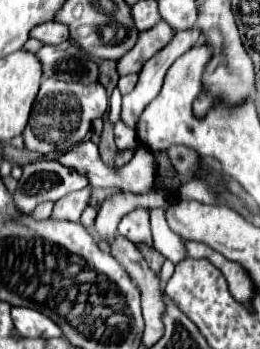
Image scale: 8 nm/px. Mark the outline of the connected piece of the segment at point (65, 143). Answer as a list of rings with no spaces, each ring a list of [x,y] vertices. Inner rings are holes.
[[[43,79],[31,109],[29,123],[23,133],[25,147],[31,151],[43,151],[43,155],[59,153],[75,147],[91,133],[93,121],[105,115],[107,103],[109,101],[105,87],[99,81],[91,81],[83,85],[83,83],[65,83],[57,79]]]

